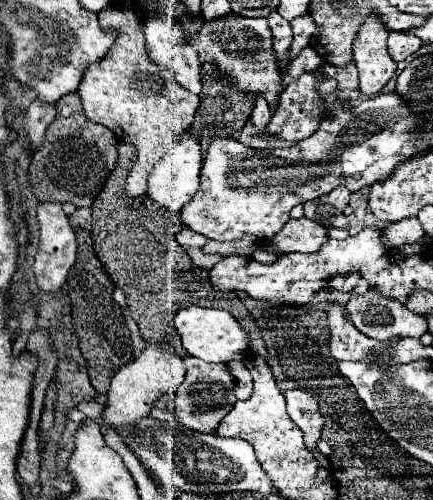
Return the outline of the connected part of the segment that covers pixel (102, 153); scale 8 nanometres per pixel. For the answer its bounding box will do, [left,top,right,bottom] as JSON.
[30,91,116,207]

